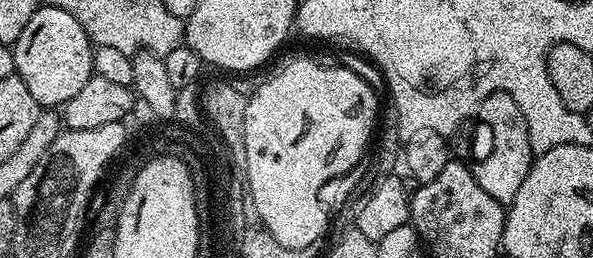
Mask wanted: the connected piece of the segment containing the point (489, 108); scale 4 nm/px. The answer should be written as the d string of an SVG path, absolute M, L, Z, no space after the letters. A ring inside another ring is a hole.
M491 93L481 103L477 117L491 128L491 150L479 166L474 166L475 179L486 194L491 195L499 205L506 207L511 204L517 191L521 191L521 183L525 183L525 175L529 175L531 170L533 154L525 115L521 115L521 107L513 103L508 93Z

